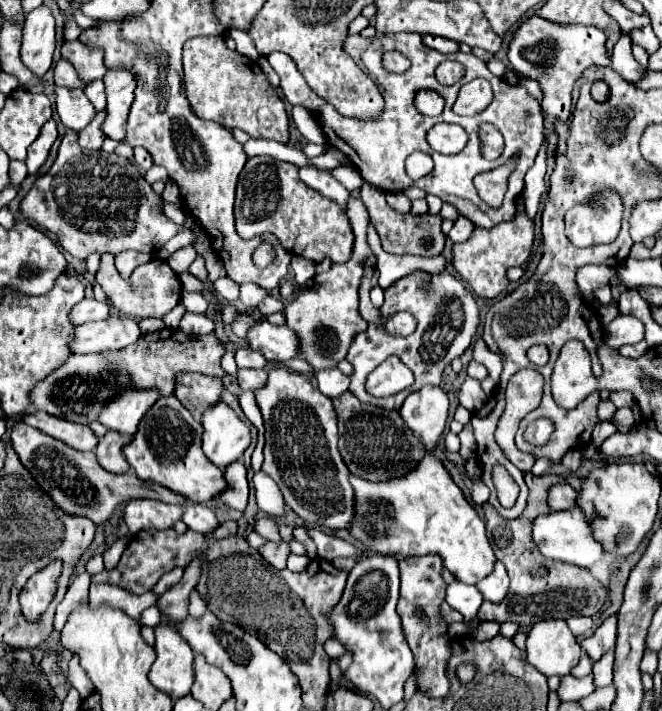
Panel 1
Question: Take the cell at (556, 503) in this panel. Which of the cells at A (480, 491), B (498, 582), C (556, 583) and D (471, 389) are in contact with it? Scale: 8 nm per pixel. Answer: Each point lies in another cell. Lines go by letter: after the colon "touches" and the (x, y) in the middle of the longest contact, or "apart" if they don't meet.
A: apart
B: apart
C: touches (548, 493)
D: apart

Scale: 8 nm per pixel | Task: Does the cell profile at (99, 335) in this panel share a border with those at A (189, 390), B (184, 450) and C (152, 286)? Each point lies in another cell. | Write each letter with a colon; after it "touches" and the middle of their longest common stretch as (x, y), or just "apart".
A: apart
B: apart
C: touches (127, 316)

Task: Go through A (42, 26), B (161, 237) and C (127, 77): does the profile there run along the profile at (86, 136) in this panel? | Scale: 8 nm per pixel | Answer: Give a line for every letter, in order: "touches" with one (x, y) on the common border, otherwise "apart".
A: apart
B: touches (82, 146)
C: touches (103, 123)

